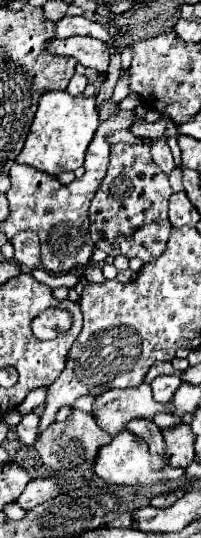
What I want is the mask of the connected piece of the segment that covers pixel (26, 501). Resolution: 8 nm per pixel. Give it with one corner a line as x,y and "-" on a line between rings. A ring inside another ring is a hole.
36,478
32,482
28,482
28,486
24,488
24,492
18,498
18,504
24,510
32,510
38,504
44,504
52,498
56,498
62,492
60,484
52,482
52,480
44,480
44,478

